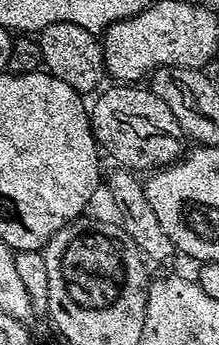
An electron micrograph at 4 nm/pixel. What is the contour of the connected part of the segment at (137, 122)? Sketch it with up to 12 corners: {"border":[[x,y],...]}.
{"border":[[105,88],[97,146],[133,171],[181,160],[186,134],[151,88]]}

